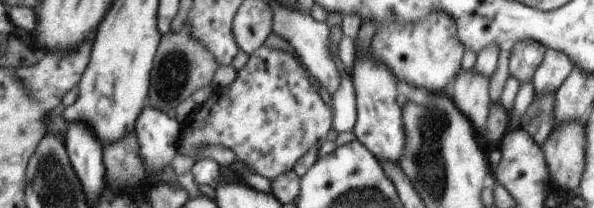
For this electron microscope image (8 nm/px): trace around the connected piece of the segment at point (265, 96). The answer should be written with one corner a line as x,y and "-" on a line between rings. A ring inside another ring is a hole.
261,45
249,56
247,64
237,71
235,81
229,85
229,88
227,90
214,88
211,96
212,102
196,106
191,119
186,123
180,140
182,152
195,160
198,155
198,147
225,145
236,152
237,161
244,162
253,173
269,181
292,170
295,160
305,154
311,144
325,140
329,128
332,127
331,114
327,106
317,96
317,92
309,86
303,70
285,49
275,50
-
220,96
229,96
229,118
224,120
221,119
224,110
216,101

